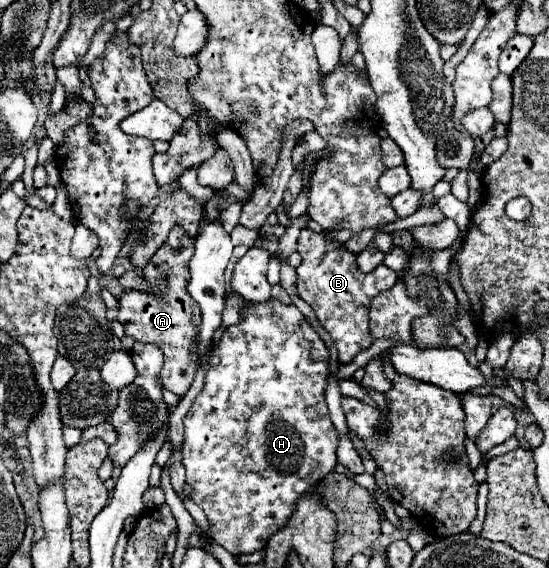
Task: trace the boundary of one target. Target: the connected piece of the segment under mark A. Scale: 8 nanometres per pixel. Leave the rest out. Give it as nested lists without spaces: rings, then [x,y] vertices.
[[[177,226],[169,232],[165,244],[155,252],[155,256],[143,268],[143,280],[151,286],[149,290],[129,290],[119,298],[117,320],[125,326],[125,334],[137,342],[155,344],[165,354],[165,364],[161,370],[161,384],[165,390],[183,396],[191,388],[197,366],[199,366],[199,324],[201,324],[201,308],[189,296],[187,284],[191,278],[189,260],[193,256],[193,238]]]

